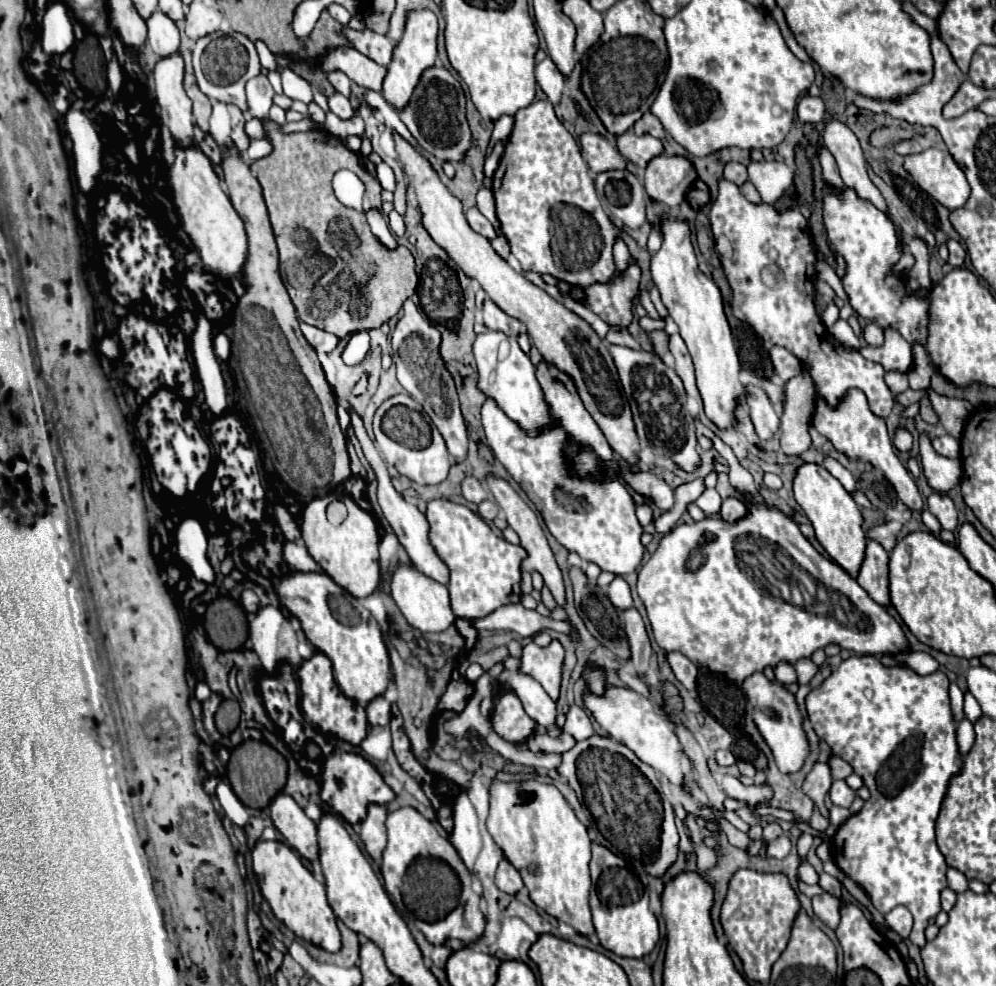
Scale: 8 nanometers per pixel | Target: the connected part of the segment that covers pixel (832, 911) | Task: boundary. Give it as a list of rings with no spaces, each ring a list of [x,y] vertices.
[[[823,893],[823,895],[815,895],[811,899],[813,903],[813,913],[815,917],[829,929],[837,929],[839,925],[839,907],[841,907],[841,901],[829,893]]]

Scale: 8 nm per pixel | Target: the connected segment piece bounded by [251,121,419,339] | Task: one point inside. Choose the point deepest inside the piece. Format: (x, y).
(341, 278)

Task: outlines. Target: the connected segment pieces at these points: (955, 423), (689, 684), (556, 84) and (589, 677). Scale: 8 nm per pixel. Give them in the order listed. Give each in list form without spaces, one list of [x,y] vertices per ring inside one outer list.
[[[927,389],[927,397],[933,405],[933,411],[939,417],[939,423],[943,425],[945,433],[951,437],[961,437],[961,429],[969,413],[973,413],[973,405],[967,403],[965,399],[951,399],[945,395],[935,393],[933,389]]]
[[[677,651],[667,653],[667,661],[669,661],[677,681],[687,689],[695,689],[695,679],[697,679],[695,665],[683,653],[677,653]]]
[[[545,57],[535,67],[535,77],[537,77],[539,87],[547,93],[549,101],[559,103],[559,97],[561,97],[561,93],[565,89],[565,79],[563,79],[563,75],[559,75],[559,69],[555,67],[555,63],[549,57]]]
[[[585,663],[583,667],[583,679],[585,679],[585,687],[593,693],[593,695],[605,695],[607,693],[607,675],[605,669],[597,663]]]

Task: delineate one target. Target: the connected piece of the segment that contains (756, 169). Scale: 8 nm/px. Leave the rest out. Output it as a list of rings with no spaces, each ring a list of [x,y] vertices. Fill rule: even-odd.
[[[751,161],[747,171],[763,203],[775,203],[793,183],[793,169],[779,161]]]

